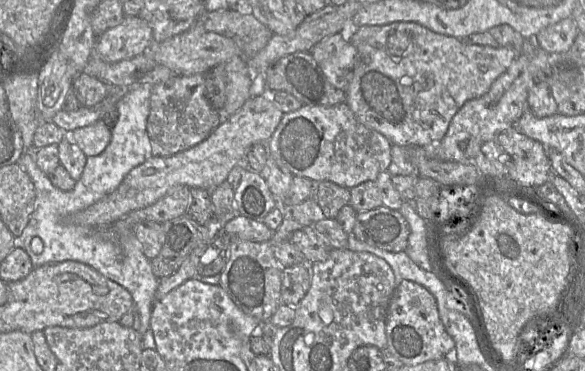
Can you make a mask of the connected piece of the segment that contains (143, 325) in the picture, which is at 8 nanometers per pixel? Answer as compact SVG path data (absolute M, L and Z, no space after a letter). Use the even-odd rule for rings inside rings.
M143 84L121 87L133 88L116 104L118 109L118 120L111 129L110 143L101 154L87 157L84 171L71 191L62 191L52 184L48 175L37 166L35 161L35 150L25 151L17 161L17 164L29 175L34 184L36 200L35 208L31 214L30 220L23 230L22 235L17 238L16 247L22 247L28 253L34 268L64 261L77 261L92 267L106 278L109 278L124 287L132 296L134 310L138 313L140 320L138 332L143 336L150 329L150 318L155 303L155 293L159 284L159 279L153 274L151 262L144 254L142 244L135 233L132 232L127 237L121 237L118 239L118 242L109 242L108 240L102 240L98 236L96 227L65 223L65 217L86 209L116 190L129 171L145 162L146 159L151 156L151 146L147 134L147 119L150 112L152 85ZM34 237L39 237L43 240L44 247L41 253L35 253L31 248L31 241Z

